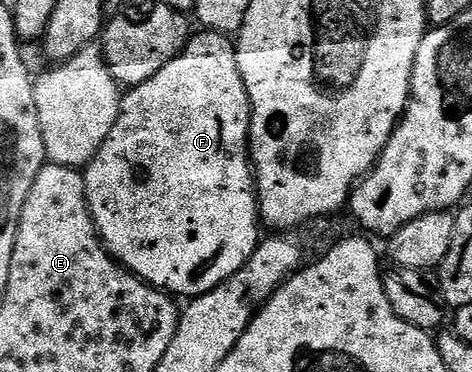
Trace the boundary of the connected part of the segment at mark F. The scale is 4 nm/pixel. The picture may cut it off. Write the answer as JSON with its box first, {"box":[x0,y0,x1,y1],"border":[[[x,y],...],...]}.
{"box":[82,29,262,297],"border":[[[207,29],[199,33],[201,35],[193,34],[180,55],[170,60],[157,75],[150,77],[150,81],[139,83],[121,98],[120,112],[114,129],[110,129],[106,141],[82,171],[84,195],[88,198],[88,208],[100,233],[100,242],[107,247],[116,262],[121,263],[128,271],[134,272],[143,283],[157,287],[160,291],[167,291],[173,297],[195,297],[210,293],[210,289],[234,277],[234,273],[238,273],[238,269],[242,269],[242,265],[250,261],[257,245],[262,242],[260,201],[256,198],[256,177],[252,157],[248,153],[252,106],[246,93],[246,85],[242,81],[242,73],[238,69],[236,49],[229,36]]]}

